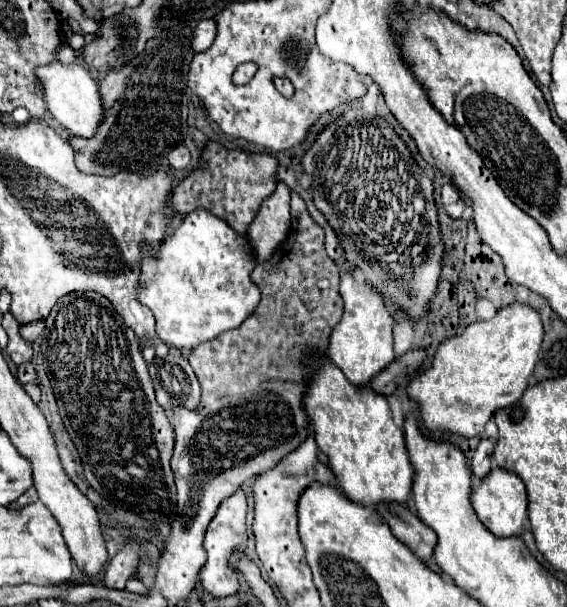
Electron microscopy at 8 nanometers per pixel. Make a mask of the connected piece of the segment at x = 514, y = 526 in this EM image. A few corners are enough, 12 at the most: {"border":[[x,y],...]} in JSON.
{"border":[[494,467],[470,493],[476,515],[498,537],[524,531],[522,479]]}

